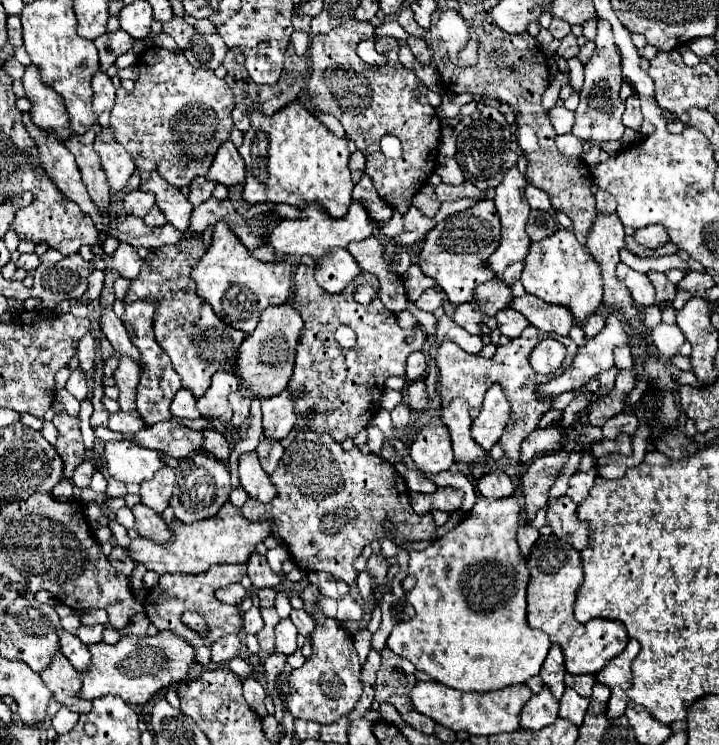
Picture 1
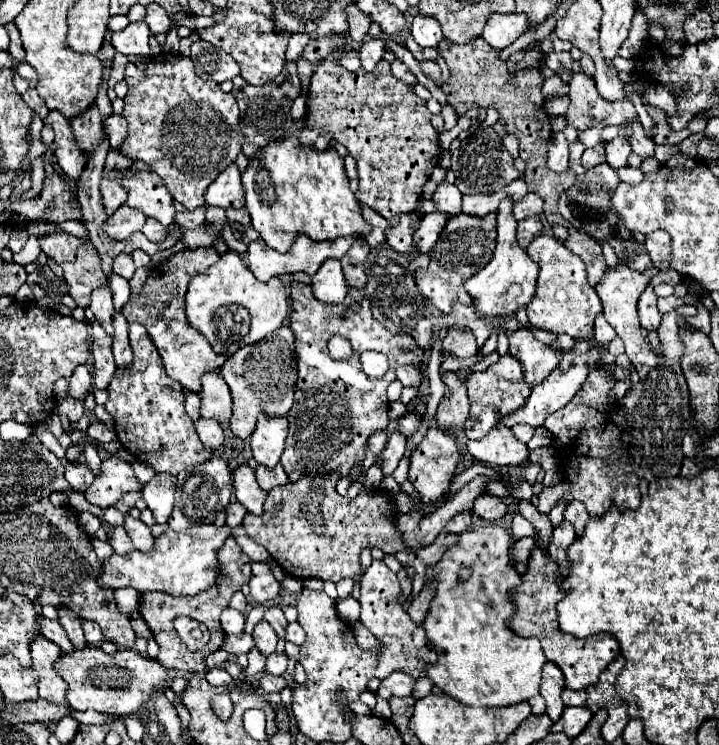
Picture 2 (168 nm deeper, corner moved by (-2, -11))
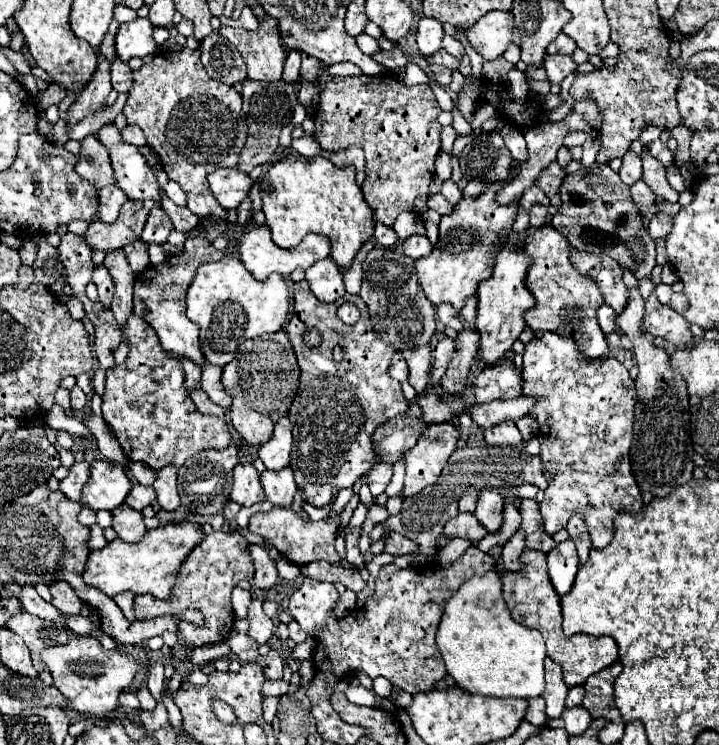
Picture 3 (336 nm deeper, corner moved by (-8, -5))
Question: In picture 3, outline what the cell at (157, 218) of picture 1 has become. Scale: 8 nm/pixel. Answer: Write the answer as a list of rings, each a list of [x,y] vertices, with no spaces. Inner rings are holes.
[[[157,205],[157,207],[151,209],[151,213],[147,217],[147,223],[145,223],[145,229],[141,233],[141,239],[145,243],[159,243],[159,245],[163,245],[167,241],[169,233],[171,233],[171,229],[173,229],[173,223],[171,223],[169,215]]]

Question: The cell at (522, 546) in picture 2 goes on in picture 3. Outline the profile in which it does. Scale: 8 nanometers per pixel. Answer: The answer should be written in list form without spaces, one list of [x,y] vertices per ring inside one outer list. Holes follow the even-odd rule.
[[[515,531],[515,535],[503,545],[503,563],[509,571],[519,571],[523,567],[521,553],[523,553],[523,531]]]

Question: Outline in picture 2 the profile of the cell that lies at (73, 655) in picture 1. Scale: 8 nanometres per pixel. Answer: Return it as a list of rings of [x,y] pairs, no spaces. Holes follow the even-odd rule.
[[[37,615],[37,621],[39,621],[39,631],[41,631],[49,641],[57,643],[63,653],[69,653],[69,651],[75,649],[75,647],[71,645],[71,641],[69,641],[65,629],[59,625],[59,621],[51,621],[51,619],[43,617],[43,615]]]

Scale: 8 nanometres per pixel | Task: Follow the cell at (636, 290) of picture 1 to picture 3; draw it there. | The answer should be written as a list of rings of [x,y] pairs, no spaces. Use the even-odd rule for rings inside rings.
[[[655,293],[645,301],[643,325],[649,335],[653,335],[653,337],[661,335],[677,347],[691,345],[691,341],[693,341],[693,335],[689,331],[687,321],[683,319],[683,315],[673,311],[669,305],[663,305]]]

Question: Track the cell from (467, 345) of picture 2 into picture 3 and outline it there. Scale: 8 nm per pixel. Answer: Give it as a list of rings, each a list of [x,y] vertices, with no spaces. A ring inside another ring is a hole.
[[[443,337],[443,339],[435,345],[435,351],[433,351],[433,367],[431,367],[431,379],[429,379],[431,385],[439,385],[439,383],[441,383],[441,377],[445,375],[447,365],[449,365],[453,353],[455,353],[455,339],[451,339],[451,337]]]

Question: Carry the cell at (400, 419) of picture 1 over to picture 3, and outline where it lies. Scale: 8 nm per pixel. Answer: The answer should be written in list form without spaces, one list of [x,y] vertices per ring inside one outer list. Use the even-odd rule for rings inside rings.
[[[373,465],[371,471],[367,473],[367,485],[371,489],[373,499],[377,499],[377,495],[385,493],[389,481],[393,475],[393,465]]]

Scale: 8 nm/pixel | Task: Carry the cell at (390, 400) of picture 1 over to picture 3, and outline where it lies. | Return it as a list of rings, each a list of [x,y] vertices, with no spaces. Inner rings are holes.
[[[431,343],[419,345],[413,351],[401,351],[401,353],[409,363],[409,383],[413,385],[417,395],[423,395],[431,373],[431,353],[433,353]]]

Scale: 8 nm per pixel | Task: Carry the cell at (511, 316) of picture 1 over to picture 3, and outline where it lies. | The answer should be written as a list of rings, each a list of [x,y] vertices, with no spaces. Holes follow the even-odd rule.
[[[543,333],[533,337],[523,351],[523,395],[537,395],[543,401],[535,405],[531,415],[539,423],[539,441],[541,441],[541,459],[543,459],[543,475],[549,483],[545,489],[545,499],[539,503],[539,511],[543,515],[545,531],[553,535],[555,531],[567,527],[571,513],[583,513],[591,541],[595,549],[603,549],[615,531],[615,515],[619,511],[637,513],[643,507],[641,489],[635,485],[635,475],[629,465],[629,447],[633,439],[633,409],[637,403],[635,383],[629,377],[627,369],[615,359],[595,359],[587,361],[573,337],[563,337],[557,333]]]

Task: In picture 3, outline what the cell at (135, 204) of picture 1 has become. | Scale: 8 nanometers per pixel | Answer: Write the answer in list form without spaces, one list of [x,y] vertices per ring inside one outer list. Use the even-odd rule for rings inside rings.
[[[127,201],[117,217],[115,223],[103,223],[95,221],[87,229],[87,243],[91,249],[99,251],[111,251],[111,249],[121,249],[127,243],[135,241],[143,225],[147,221],[147,213],[156,206],[154,201]]]

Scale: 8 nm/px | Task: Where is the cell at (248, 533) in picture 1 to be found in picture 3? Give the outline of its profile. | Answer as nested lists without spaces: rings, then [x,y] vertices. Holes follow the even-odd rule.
[[[183,521],[183,523],[167,523],[159,529],[149,529],[143,541],[133,545],[115,539],[99,551],[91,551],[83,579],[89,585],[99,587],[109,597],[115,597],[117,593],[129,589],[135,595],[153,593],[159,599],[171,599],[175,577],[179,575],[179,563],[187,559],[187,555],[203,541],[203,537],[205,533],[199,523]]]

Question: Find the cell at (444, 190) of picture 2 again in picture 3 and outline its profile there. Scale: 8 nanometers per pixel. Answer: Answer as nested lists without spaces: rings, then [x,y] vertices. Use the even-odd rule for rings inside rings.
[[[437,193],[437,195],[429,195],[429,199],[427,199],[427,207],[429,207],[429,209],[435,209],[435,211],[441,213],[441,215],[447,215],[447,213],[453,211],[453,205],[451,205],[441,193]]]

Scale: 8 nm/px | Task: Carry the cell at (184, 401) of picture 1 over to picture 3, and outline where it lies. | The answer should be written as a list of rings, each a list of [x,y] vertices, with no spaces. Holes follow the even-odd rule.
[[[181,361],[183,363],[183,369],[185,369],[185,389],[187,391],[193,391],[193,389],[199,389],[199,377],[201,377],[201,367],[191,363],[191,361]]]

